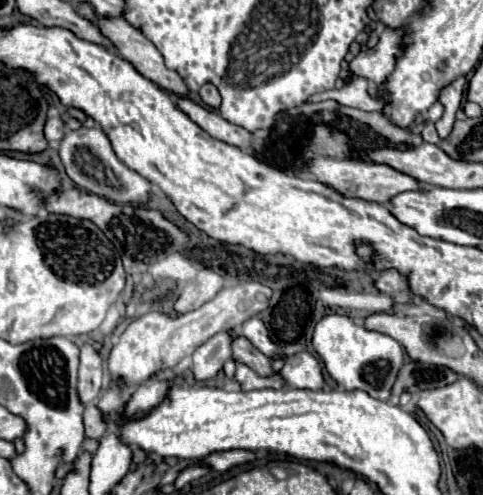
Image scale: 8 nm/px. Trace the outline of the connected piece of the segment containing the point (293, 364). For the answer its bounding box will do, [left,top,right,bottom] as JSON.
[281,350,325,390]

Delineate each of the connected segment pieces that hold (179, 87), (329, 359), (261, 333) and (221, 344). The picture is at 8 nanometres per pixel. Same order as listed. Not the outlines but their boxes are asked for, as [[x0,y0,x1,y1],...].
[[79,6,189,98],[311,314,403,400],[241,316,277,356],[191,332,231,382]]

